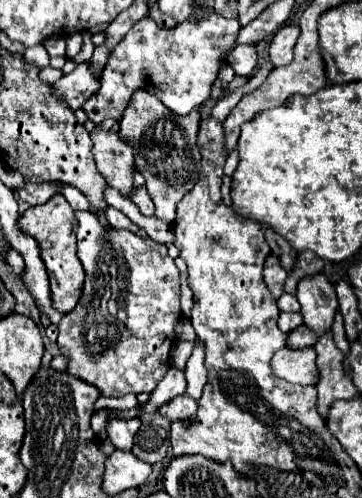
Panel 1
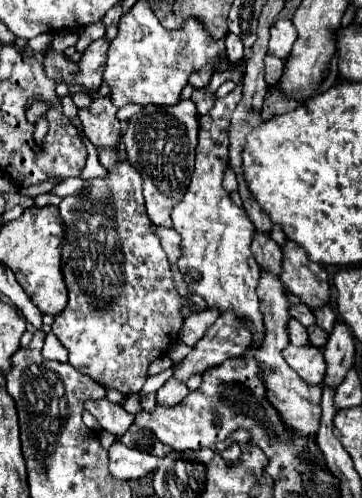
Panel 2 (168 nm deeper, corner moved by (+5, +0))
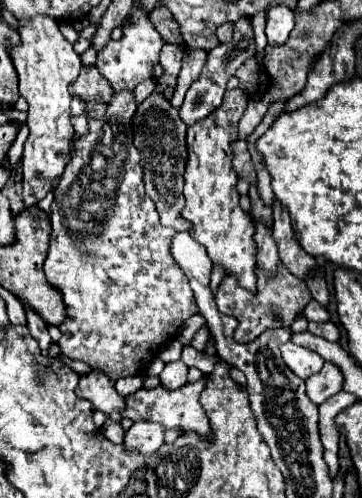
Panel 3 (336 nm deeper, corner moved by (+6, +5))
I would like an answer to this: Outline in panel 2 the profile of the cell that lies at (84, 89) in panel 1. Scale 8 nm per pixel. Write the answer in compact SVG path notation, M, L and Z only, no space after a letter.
M106 36L94 40L82 54L80 72L74 74L74 78L66 78L66 84L76 82L80 86L86 86L90 92L100 88L102 72L104 72L104 64L106 64L106 56L108 56L108 46L110 46L110 42L106 40Z

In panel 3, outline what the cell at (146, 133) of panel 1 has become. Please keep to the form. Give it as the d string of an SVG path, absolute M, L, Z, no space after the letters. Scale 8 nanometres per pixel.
M165 45L161 51L161 67L164 73L157 78L157 87L135 111L133 115L133 145L141 155L143 183L145 193L155 201L159 211L161 225L171 227L175 231L189 231L189 221L181 217L181 209L185 205L183 199L183 173L187 165L187 125L179 117L179 109L165 101L162 93L162 82L176 82L181 69L183 50L177 45Z

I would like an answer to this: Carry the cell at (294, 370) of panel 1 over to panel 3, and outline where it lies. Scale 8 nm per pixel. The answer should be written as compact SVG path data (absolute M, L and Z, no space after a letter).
M291 341L281 345L281 353L283 353L283 361L287 363L287 367L303 379L311 377L313 373L319 373L323 363L325 363L321 355L317 355L317 353L305 349L305 347L299 347Z

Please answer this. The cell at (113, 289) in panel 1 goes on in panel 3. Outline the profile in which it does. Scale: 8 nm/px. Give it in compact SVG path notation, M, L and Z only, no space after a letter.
M127 91L125 93L115 93L113 99L109 101L105 117L99 119L99 121L91 119L89 121L89 133L75 141L75 153L73 153L69 165L65 167L61 183L55 187L55 199L53 199L53 205L51 205L51 227L53 227L53 231L51 231L49 255L47 255L47 261L45 261L47 281L63 293L63 299L65 299L65 305L67 305L67 317L59 325L59 329L63 333L61 339L59 339L61 353L65 357L73 359L73 361L83 361L83 363L91 365L93 369L105 371L111 381L117 381L121 377L141 375L145 371L145 367L157 355L157 347L155 347L153 341L171 339L171 329L169 327L181 327L193 313L197 313L197 305L195 305L195 297L193 297L193 291L189 287L189 281L187 281L185 273L181 273L179 265L173 261L173 257L169 253L171 237L175 235L175 231L169 229L169 227L163 227L159 223L159 215L155 211L155 205L145 195L145 189L143 189L143 171L141 171L141 165L139 165L139 153L133 147L133 129L131 129L131 117L133 117L135 109L137 109L137 103L135 103L133 93L127 93Z

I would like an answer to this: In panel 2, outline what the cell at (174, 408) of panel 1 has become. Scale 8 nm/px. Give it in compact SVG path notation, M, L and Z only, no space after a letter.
M170 378L164 382L164 386L156 392L156 400L160 406L176 406L182 402L182 398L188 394L188 388L178 378Z

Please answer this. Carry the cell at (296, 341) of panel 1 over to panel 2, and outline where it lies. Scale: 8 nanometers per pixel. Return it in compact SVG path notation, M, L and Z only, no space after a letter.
M318 324L310 326L310 328L308 328L308 334L310 334L310 342L312 342L314 346L318 346L318 348L322 348L322 346L326 344L326 340L328 340L328 334L326 334Z

